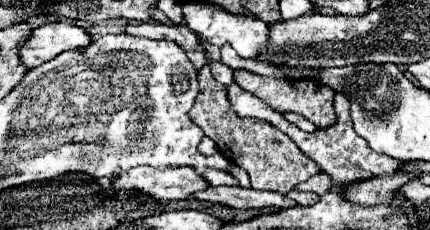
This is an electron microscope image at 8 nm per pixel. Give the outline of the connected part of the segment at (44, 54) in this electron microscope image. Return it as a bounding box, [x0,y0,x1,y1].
[19,22,91,68]

